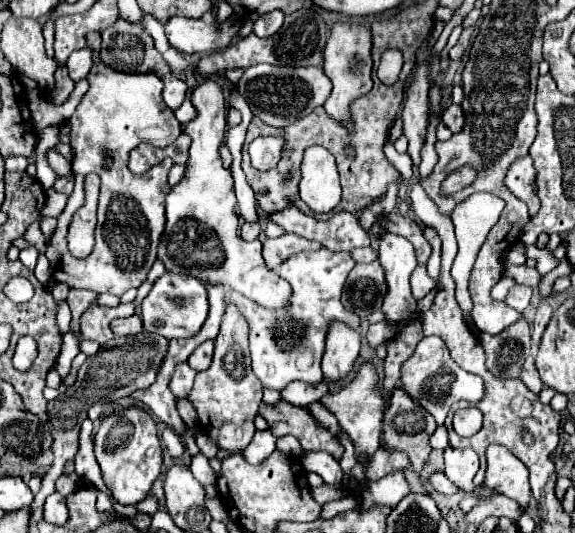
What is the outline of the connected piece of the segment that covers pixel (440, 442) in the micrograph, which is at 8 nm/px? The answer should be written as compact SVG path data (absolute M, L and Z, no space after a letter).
M438 427L434 431L434 435L430 437L430 445L432 445L432 449L446 449L448 447L448 431L446 431L446 427Z

